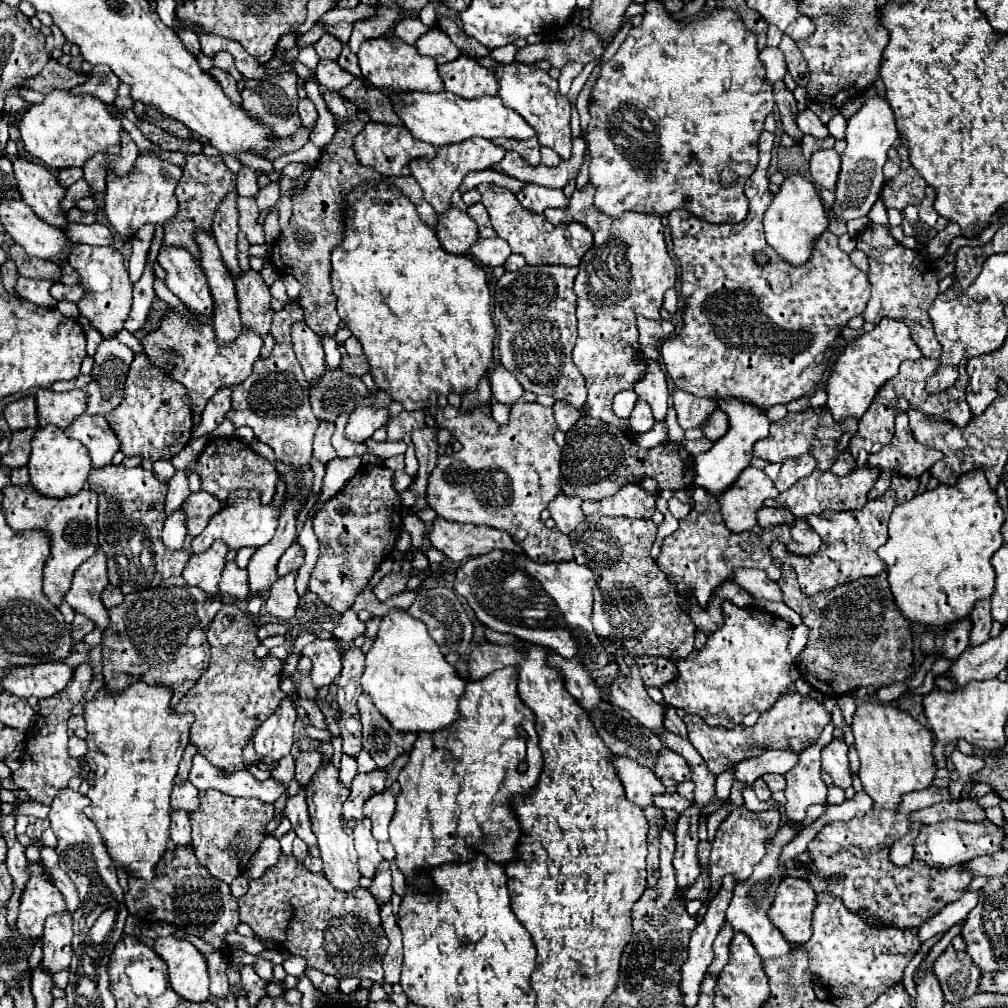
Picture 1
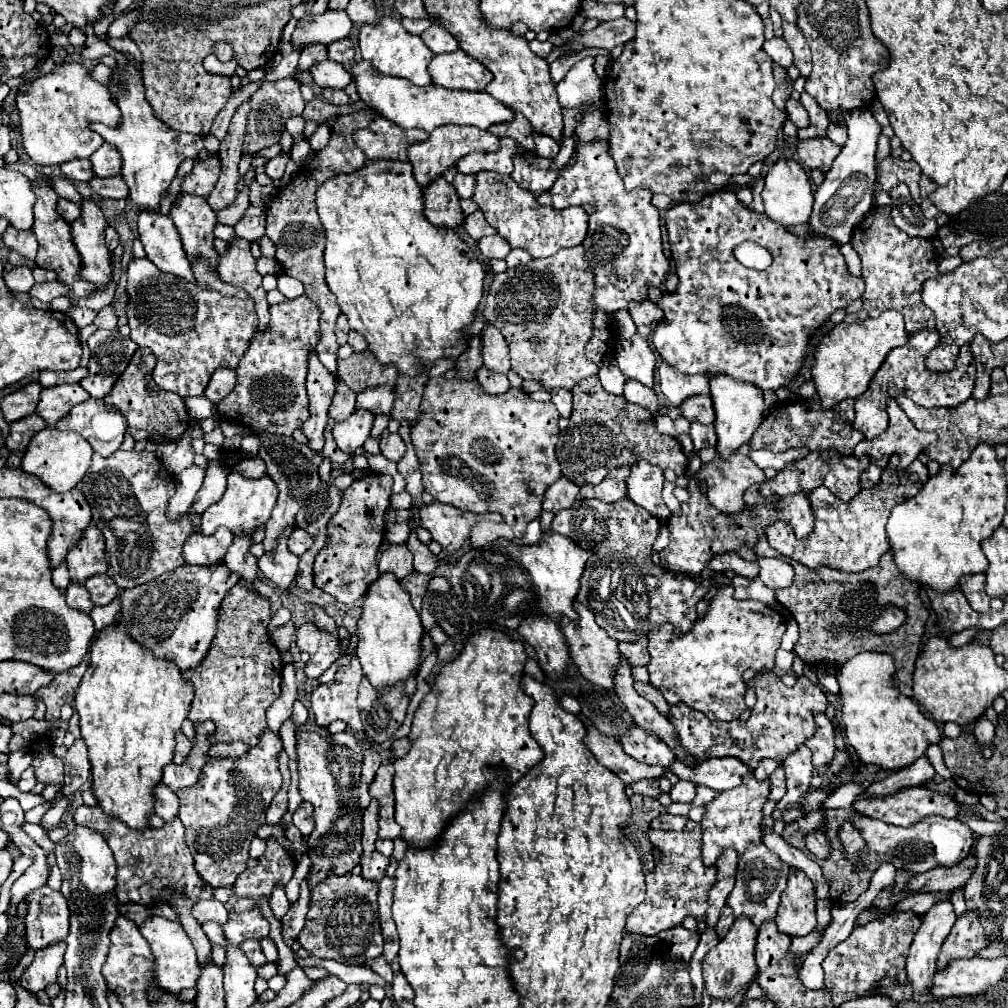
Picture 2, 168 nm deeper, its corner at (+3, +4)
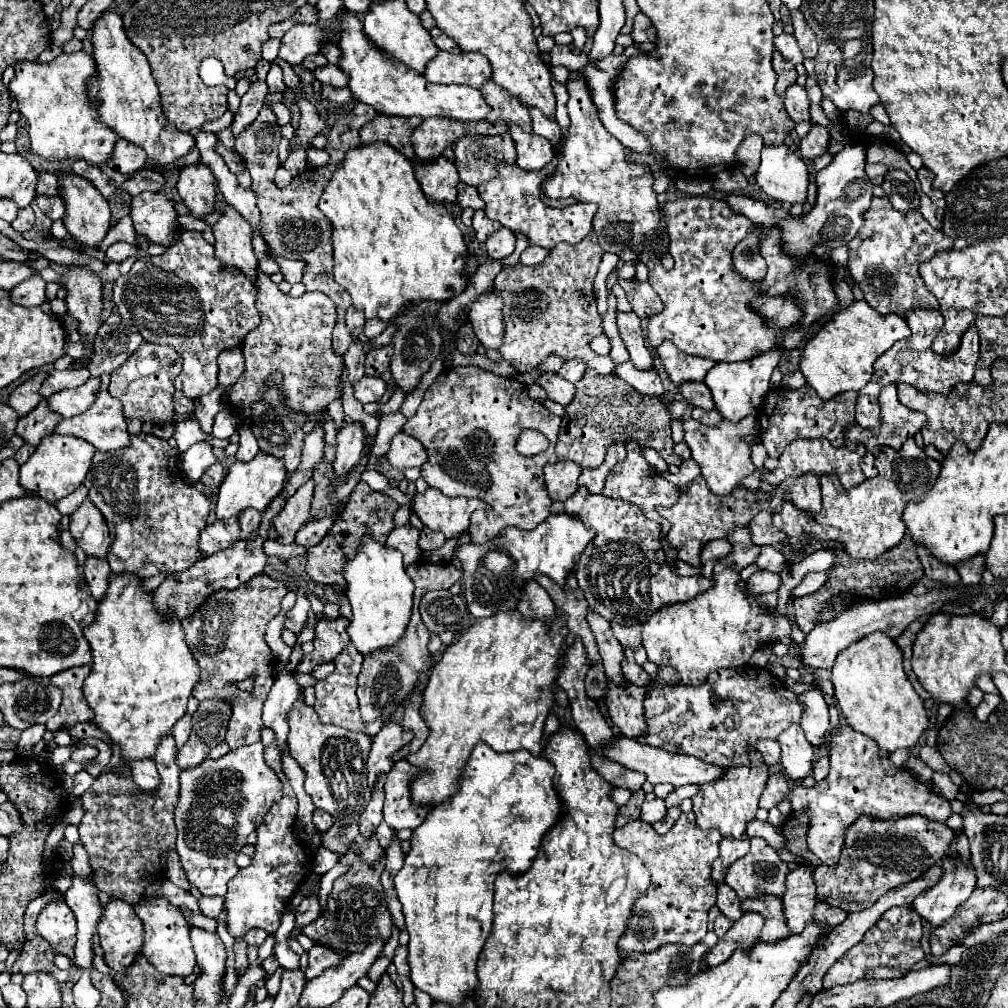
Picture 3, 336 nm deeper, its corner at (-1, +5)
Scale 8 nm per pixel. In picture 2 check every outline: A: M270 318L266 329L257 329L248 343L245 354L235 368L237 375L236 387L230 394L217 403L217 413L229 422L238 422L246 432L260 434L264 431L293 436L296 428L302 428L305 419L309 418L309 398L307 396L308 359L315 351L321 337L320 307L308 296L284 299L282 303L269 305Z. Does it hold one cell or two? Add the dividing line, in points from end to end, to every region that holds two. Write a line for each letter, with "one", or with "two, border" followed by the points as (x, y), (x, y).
A: one

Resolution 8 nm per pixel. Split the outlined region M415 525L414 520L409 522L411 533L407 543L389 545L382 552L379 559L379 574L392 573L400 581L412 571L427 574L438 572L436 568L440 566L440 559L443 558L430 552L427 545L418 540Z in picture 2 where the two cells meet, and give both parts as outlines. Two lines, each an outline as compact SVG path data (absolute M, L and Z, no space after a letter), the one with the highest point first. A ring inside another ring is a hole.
M414 520L409 522L411 533L407 539L407 548L413 555L413 567L414 571L418 573L432 574L438 572L436 568L440 566L440 559L442 556L433 554L430 552L427 545L424 545L422 541L418 540L416 532L414 530L416 523Z
M407 543L389 545L379 559L379 574L392 573L398 581L414 571L413 555Z

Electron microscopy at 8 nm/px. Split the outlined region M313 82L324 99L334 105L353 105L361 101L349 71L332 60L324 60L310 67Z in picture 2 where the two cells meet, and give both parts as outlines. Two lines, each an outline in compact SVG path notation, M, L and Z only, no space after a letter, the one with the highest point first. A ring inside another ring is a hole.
M329 59L313 64L309 71L318 90L326 87L345 88L348 84L353 83L352 76L346 67Z
M353 83L348 84L345 88L334 89L326 87L319 91L324 99L334 105L353 105L361 101Z

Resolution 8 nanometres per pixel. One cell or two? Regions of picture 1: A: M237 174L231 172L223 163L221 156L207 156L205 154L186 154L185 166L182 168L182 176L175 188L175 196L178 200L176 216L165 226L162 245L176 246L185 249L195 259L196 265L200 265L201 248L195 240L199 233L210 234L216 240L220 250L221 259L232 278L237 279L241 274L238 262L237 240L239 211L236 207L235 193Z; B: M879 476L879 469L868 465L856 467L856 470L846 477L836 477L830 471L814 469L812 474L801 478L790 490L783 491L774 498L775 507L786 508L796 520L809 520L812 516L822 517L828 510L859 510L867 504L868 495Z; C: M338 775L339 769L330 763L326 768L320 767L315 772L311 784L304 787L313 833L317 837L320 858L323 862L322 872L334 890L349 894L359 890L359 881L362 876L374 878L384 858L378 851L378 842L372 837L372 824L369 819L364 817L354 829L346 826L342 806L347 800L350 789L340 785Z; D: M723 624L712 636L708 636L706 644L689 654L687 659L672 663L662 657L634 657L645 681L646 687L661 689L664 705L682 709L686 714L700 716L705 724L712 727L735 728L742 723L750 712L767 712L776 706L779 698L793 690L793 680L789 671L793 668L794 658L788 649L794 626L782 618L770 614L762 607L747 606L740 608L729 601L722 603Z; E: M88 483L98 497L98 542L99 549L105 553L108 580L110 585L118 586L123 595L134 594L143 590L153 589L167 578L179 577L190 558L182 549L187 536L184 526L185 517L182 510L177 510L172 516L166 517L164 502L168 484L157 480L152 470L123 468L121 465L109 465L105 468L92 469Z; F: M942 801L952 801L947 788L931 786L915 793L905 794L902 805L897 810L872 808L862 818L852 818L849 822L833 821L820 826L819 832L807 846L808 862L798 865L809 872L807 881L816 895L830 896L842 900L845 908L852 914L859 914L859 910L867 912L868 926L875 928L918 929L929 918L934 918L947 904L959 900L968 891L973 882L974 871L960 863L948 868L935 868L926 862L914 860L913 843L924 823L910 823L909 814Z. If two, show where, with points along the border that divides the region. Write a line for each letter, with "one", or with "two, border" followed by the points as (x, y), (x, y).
A: two, border (234, 192), (231, 192), (218, 204), (211, 226), (213, 235)
B: one
C: two, border (352, 829), (353, 847), (357, 855), (357, 869), (362, 875)
D: two, border (676, 663), (677, 675), (675, 678), (659, 688)
E: two, border (166, 517), (160, 539), (168, 548), (181, 549)
F: two, border (910, 823), (908, 831), (891, 847), (889, 858), (896, 865), (903, 865), (913, 859)

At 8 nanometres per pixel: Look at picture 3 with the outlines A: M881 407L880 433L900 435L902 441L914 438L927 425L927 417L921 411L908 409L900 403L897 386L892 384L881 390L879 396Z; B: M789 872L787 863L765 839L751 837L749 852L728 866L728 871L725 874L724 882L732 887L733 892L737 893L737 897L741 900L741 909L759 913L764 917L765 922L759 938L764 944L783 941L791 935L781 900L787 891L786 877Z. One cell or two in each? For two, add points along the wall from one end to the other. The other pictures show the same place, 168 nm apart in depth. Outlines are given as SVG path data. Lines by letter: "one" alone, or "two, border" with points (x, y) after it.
A: one
B: two, border (780, 898), (767, 895), (747, 898), (741, 901)

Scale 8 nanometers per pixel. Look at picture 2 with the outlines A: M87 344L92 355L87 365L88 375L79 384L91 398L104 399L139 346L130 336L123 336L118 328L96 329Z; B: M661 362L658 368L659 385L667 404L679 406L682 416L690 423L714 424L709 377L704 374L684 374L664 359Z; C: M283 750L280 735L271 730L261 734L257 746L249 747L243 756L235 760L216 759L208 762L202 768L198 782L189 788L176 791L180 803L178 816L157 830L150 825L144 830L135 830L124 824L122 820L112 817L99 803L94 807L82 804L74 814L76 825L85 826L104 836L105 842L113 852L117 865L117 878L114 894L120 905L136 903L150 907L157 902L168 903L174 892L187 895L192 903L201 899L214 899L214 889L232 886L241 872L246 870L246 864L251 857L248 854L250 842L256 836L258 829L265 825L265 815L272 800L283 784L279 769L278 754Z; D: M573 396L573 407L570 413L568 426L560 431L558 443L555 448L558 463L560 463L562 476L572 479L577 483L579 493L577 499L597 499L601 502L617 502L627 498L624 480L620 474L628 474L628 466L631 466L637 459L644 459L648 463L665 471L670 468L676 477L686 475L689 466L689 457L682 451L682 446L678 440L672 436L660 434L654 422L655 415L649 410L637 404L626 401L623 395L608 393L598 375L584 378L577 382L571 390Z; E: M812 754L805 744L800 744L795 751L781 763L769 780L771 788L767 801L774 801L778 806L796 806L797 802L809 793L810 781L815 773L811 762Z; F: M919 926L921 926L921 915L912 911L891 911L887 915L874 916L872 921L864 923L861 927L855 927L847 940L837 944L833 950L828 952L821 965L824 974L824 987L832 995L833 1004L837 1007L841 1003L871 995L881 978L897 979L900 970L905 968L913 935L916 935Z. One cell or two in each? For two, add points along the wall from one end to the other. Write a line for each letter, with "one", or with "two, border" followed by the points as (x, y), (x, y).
A: one
B: two, border (708, 395), (704, 393), (690, 395), (679, 404), (679, 407)
C: two, border (178, 816), (184, 829), (184, 844), (191, 854), (195, 872), (213, 889)
D: two, border (627, 466), (624, 464), (614, 467), (599, 482), (588, 482), (579, 487)
E: two, border (780, 765), (783, 767), (786, 781), (786, 791), (780, 800)
F: one

